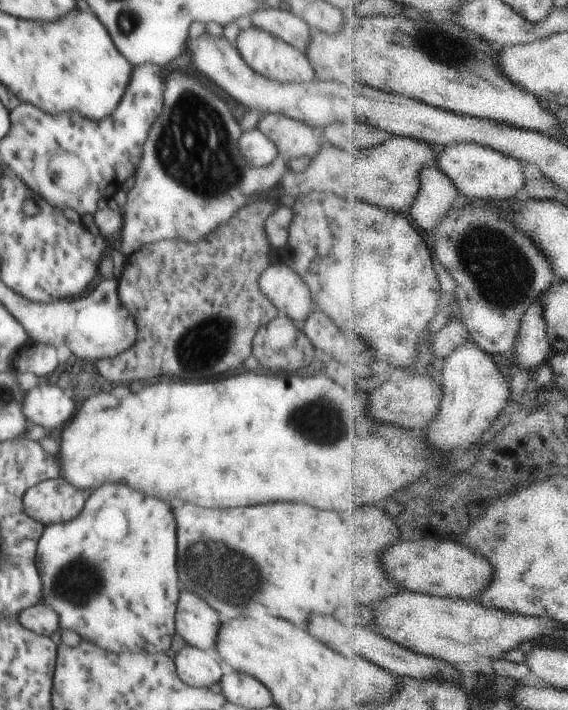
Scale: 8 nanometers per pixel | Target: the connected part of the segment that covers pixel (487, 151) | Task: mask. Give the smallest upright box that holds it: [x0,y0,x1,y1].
[438,143,529,200]

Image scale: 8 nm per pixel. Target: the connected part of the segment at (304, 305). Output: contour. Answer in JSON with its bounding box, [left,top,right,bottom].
[259,262,314,328]

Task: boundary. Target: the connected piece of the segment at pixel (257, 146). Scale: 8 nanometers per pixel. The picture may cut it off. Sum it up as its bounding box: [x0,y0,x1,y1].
[237,128,280,168]

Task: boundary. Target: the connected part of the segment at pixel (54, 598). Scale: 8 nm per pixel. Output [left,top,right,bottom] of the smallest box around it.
[37,484,181,652]

